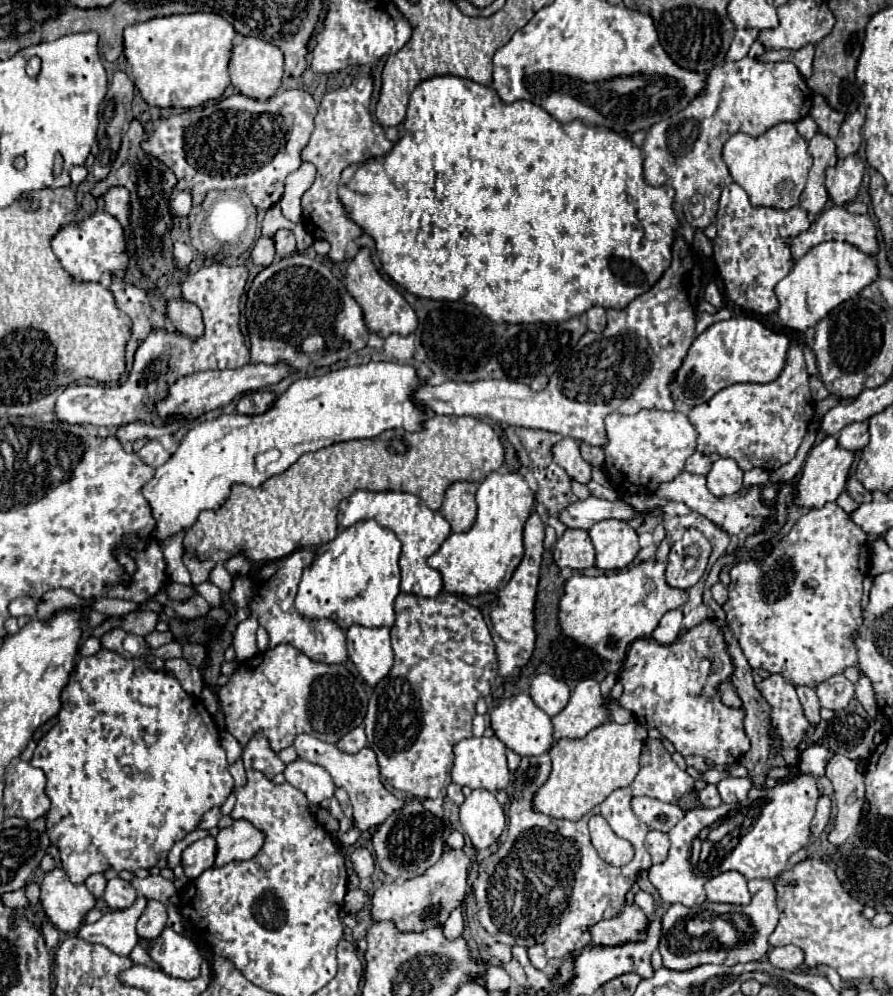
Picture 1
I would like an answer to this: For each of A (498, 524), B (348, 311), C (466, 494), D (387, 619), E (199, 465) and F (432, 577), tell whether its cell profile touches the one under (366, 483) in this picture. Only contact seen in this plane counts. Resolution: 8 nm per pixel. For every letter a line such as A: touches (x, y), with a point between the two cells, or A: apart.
A: touches (489, 472)
B: apart
C: touches (451, 484)
D: touches (330, 540)
E: touches (297, 460)
F: touches (381, 491)

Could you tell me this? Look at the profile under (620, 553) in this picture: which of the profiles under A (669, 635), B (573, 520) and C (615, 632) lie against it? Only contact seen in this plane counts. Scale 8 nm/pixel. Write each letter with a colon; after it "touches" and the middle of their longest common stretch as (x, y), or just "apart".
A: apart
B: touches (608, 518)
C: touches (617, 569)

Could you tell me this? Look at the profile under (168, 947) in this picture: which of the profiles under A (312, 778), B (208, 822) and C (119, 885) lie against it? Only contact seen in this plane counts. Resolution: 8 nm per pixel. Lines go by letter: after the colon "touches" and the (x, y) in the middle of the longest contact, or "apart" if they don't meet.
A: apart
B: apart
C: apart

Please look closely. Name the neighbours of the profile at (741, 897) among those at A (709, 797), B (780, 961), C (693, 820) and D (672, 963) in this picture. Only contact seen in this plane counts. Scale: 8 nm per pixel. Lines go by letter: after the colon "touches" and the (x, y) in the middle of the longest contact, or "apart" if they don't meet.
A: apart
B: apart
C: touches (704, 888)
D: touches (726, 903)

